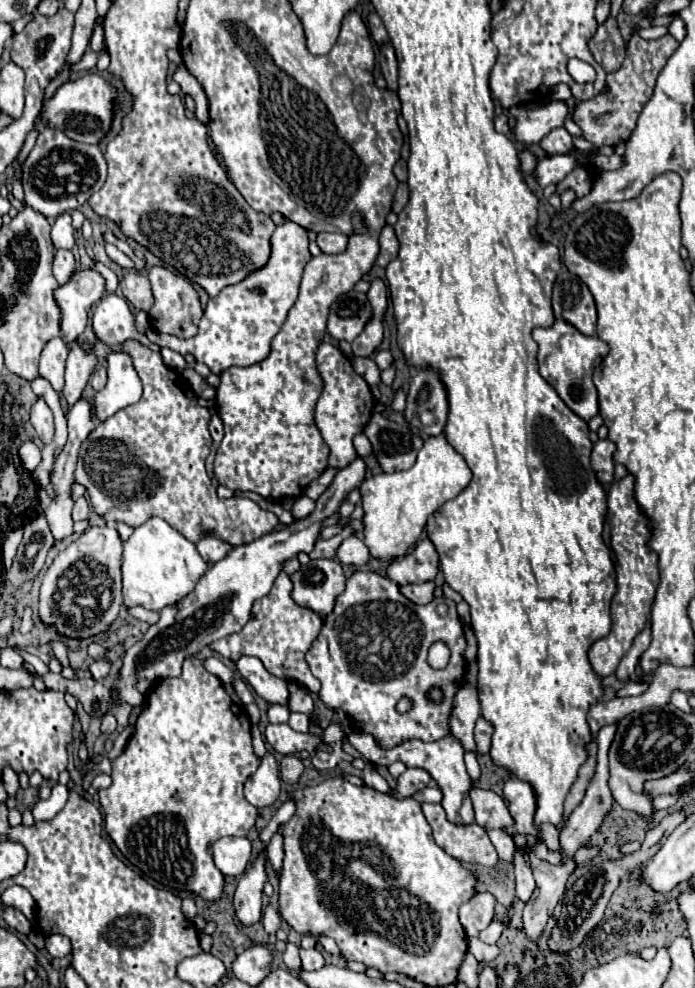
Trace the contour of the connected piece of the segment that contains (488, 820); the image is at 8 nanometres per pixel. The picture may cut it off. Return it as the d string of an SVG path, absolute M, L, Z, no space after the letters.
M473 786L471 800L473 800L473 808L475 808L475 820L479 826L503 830L513 824L505 800L499 798L495 792Z

